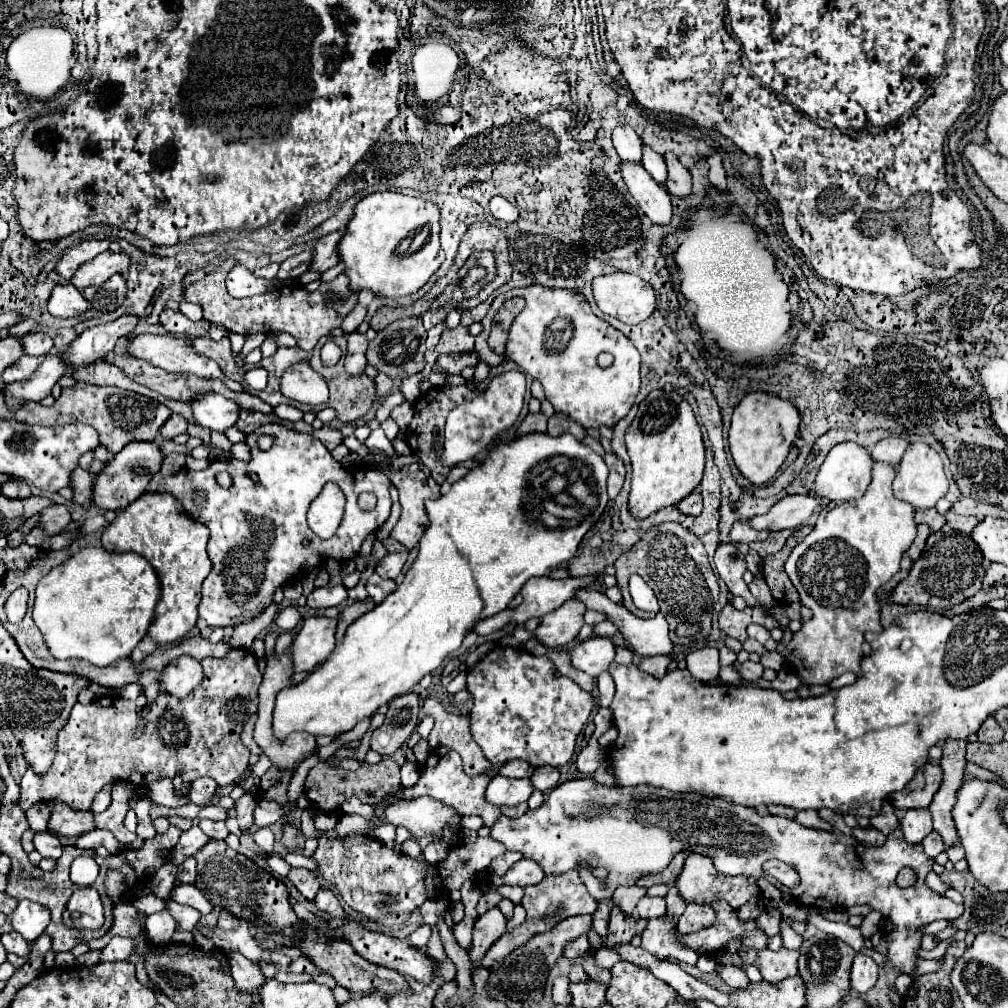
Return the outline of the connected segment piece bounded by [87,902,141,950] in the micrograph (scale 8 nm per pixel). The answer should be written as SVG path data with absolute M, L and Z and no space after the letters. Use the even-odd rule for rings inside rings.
M125 902L125 904L117 904L113 908L113 926L111 930L103 936L103 938L97 938L97 940L91 940L87 946L91 950L101 950L109 944L109 940L113 936L125 936L125 938L137 938L141 934L141 924L139 924L139 916L137 916L137 910Z

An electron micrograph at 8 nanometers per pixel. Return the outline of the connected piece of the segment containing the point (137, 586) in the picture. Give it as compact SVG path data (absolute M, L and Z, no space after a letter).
M83 548L41 578L35 590L33 620L43 634L47 648L57 660L81 658L95 666L109 666L119 658L129 658L133 648L147 634L155 606L159 602L159 588L161 584L157 572L149 566L147 558L135 552L115 554L105 548Z

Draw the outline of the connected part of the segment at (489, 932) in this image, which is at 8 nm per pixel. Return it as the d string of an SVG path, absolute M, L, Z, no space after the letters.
M491 908L485 914L481 914L473 928L473 948L471 948L471 960L479 962L487 950L507 932L507 918L501 914L499 908Z

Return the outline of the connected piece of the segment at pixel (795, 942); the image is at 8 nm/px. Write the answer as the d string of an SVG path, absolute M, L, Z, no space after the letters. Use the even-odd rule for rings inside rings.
M781 920L781 934L783 934L783 946L785 948L799 948L801 942L803 942L803 936L795 934L791 930L791 926L785 924L785 920Z

